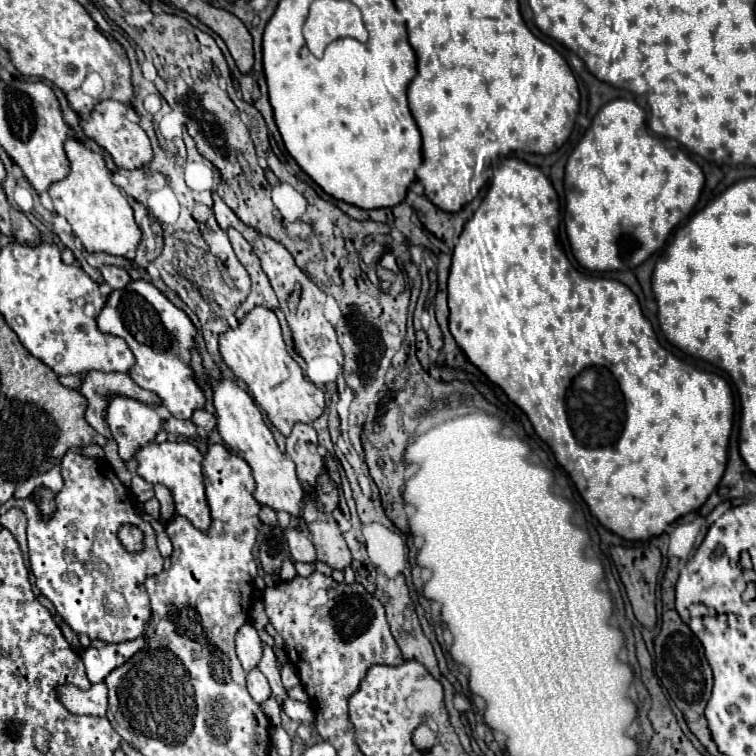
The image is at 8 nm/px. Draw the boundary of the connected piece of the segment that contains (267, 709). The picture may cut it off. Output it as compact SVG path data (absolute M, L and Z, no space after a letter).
M270 696L266 702L260 704L260 708L262 708L262 712L268 716L268 720L270 720L274 726L280 724L280 712L282 712L282 708L280 708L276 696Z

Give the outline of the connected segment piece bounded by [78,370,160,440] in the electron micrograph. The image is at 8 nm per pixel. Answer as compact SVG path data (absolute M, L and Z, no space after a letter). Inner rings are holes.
M90 370L82 376L82 384L78 392L88 400L86 406L86 422L104 438L110 440L108 424L104 424L104 392L116 392L122 396L132 396L144 404L160 404L152 392L144 392L144 388L136 388L128 374L120 372L98 372Z

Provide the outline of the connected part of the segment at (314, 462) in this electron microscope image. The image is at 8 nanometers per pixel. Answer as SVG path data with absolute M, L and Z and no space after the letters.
M298 422L292 428L292 434L286 438L286 454L296 464L298 480L306 490L312 490L316 476L324 468L324 460L318 454L318 440L316 430L310 424Z

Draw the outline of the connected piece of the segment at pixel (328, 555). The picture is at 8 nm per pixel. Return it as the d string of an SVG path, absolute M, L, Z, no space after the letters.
M306 500L304 504L304 512L302 518L306 520L312 536L314 536L314 544L316 544L316 560L326 562L330 568L334 570L344 570L346 566L350 566L350 550L342 538L342 532L336 524L336 520L332 518L332 514L322 514L314 508L314 504L310 500Z

